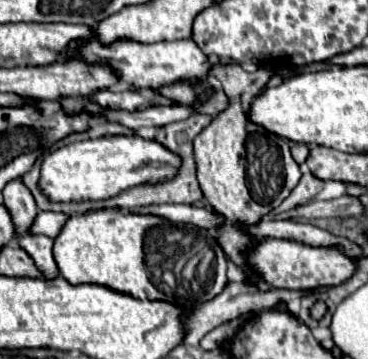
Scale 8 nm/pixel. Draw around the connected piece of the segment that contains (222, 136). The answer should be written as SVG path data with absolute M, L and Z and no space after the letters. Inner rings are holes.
M217 64L211 70L223 84L225 94L229 96L231 104L225 112L215 116L215 120L195 138L195 162L197 162L197 178L203 190L203 196L209 200L215 212L225 216L225 224L221 226L221 246L225 254L241 266L253 282L259 278L247 268L243 250L255 242L253 236L247 236L239 226L241 224L255 224L261 220L263 214L277 208L289 192L297 186L301 178L301 170L289 152L289 144L275 134L269 134L263 126L257 126L249 120L251 100L261 92L267 84L271 72L259 68L255 72L241 70L239 64Z

